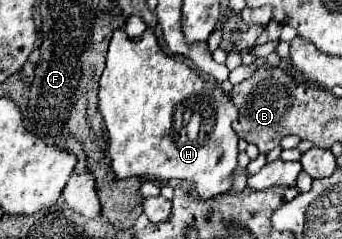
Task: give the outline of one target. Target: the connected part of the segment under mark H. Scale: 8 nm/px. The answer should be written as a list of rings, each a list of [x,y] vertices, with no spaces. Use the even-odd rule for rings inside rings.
[[[121,29],[111,37],[107,65],[99,79],[99,113],[107,125],[109,157],[115,179],[139,177],[143,181],[187,179],[195,185],[199,199],[211,199],[231,189],[231,175],[237,167],[237,135],[231,123],[239,111],[221,87],[203,81],[185,63],[165,55],[151,29],[139,39],[129,39]]]

